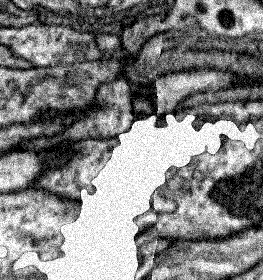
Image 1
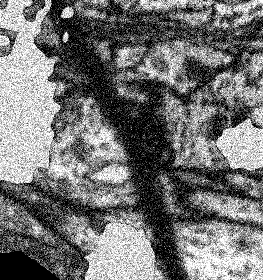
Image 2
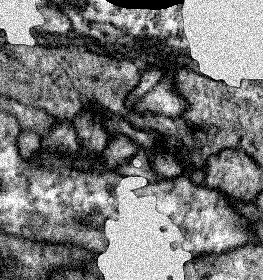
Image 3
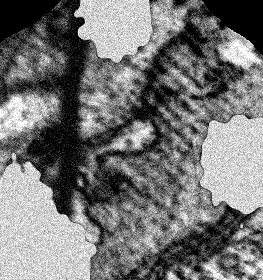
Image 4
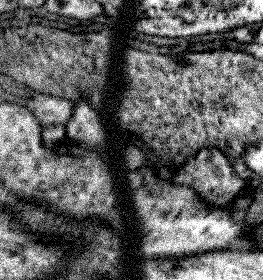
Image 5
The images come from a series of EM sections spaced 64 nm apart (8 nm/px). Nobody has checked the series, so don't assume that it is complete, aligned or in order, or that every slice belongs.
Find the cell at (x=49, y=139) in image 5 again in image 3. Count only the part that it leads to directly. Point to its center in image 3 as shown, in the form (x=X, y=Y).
(x=29, y=145)

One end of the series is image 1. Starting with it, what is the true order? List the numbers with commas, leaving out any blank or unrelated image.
1, 2, 3, 5, 4

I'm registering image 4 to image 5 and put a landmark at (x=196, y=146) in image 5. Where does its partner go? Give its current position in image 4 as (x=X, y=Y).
(x=197, y=103)

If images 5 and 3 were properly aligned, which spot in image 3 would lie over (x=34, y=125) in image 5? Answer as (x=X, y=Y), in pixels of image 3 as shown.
(x=10, y=141)

